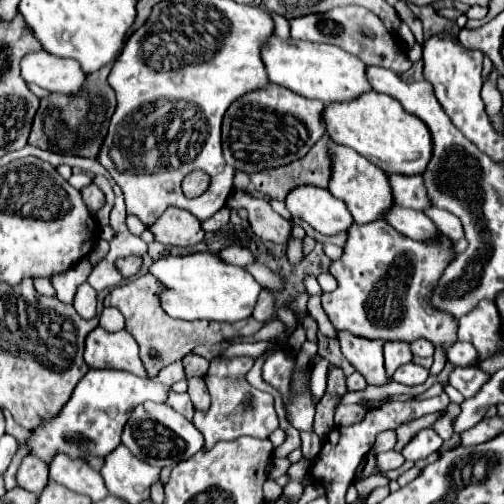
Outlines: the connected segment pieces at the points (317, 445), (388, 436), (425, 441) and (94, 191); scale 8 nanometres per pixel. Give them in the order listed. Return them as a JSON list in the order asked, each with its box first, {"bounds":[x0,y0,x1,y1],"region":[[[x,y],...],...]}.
[{"bounds":[301,431,323,461],"region":[[[303,431],[303,433],[301,433],[301,441],[303,441],[303,445],[301,445],[301,449],[303,449],[303,457],[305,457],[307,461],[315,459],[317,453],[321,451],[323,439],[319,439],[319,435],[315,435],[315,433],[307,433],[307,431]]]},{"bounds":[373,431,395,453],"region":[[[383,431],[383,433],[379,433],[373,451],[383,453],[383,451],[389,451],[393,447],[395,447],[395,431]]]},{"bounds":[401,429,443,461],"region":[[[423,429],[419,431],[419,435],[415,435],[415,439],[411,439],[411,443],[401,451],[401,455],[409,461],[419,461],[439,451],[441,445],[443,445],[443,439],[433,429]]]},{"bounds":[81,185,105,213],"region":[[[87,185],[87,187],[81,189],[81,193],[83,193],[83,201],[87,203],[91,213],[97,213],[103,207],[105,195],[103,195],[103,191],[97,185]]]}]

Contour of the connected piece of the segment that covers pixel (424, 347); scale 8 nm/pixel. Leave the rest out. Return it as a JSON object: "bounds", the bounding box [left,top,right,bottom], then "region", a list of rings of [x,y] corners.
{"bounds":[411,339,433,357],"region":[[[417,339],[415,343],[411,343],[411,351],[413,351],[413,355],[417,355],[417,357],[433,357],[433,347],[431,347],[431,343],[427,343],[427,341],[423,341],[423,339]]]}

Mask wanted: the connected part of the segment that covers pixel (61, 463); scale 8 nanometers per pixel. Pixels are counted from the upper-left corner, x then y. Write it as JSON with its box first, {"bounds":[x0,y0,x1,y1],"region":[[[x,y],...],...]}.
{"bounds":[49,453,107,501],"region":[[[65,453],[55,455],[49,463],[49,477],[75,493],[89,495],[93,501],[101,501],[107,497],[103,477],[93,471],[83,459],[73,459]]]}

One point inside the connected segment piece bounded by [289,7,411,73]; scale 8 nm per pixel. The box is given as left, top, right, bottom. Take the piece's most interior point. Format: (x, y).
(354, 29)

